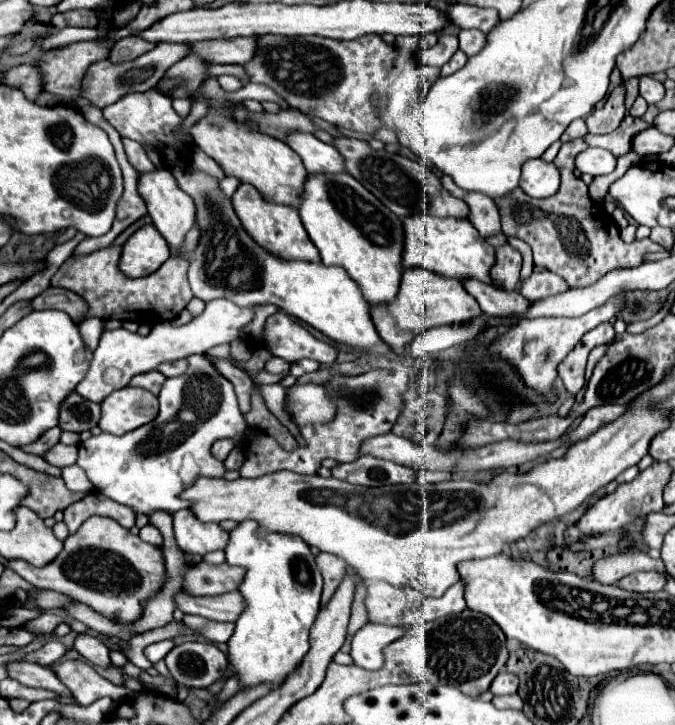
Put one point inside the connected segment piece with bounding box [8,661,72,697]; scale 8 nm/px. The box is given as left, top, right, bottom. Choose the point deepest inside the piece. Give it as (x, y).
(29, 674)

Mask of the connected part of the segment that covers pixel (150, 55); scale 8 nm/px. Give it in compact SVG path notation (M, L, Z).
M158 43L152 51L140 55L138 59L134 61L128 61L128 63L120 63L120 65L114 65L110 61L98 61L98 63L92 63L84 75L84 81L82 81L82 91L84 91L84 97L104 109L112 103L116 103L120 97L128 95L128 93L134 93L134 91L148 91L148 89L154 89L158 85L158 81L164 77L164 73L176 63L180 61L184 55L188 55L188 45L184 43Z

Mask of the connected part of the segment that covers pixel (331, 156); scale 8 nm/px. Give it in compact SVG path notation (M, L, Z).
M292 133L288 137L288 145L302 157L304 167L308 173L342 173L344 169L344 157L338 153L334 145L326 145L314 135L308 133Z

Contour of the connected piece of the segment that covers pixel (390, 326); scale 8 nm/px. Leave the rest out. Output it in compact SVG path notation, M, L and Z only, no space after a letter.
M404 269L402 285L396 301L390 305L372 305L372 319L384 343L400 353L400 345L412 343L418 333L438 325L464 325L482 317L482 309L476 299L456 279L438 277L428 269Z

